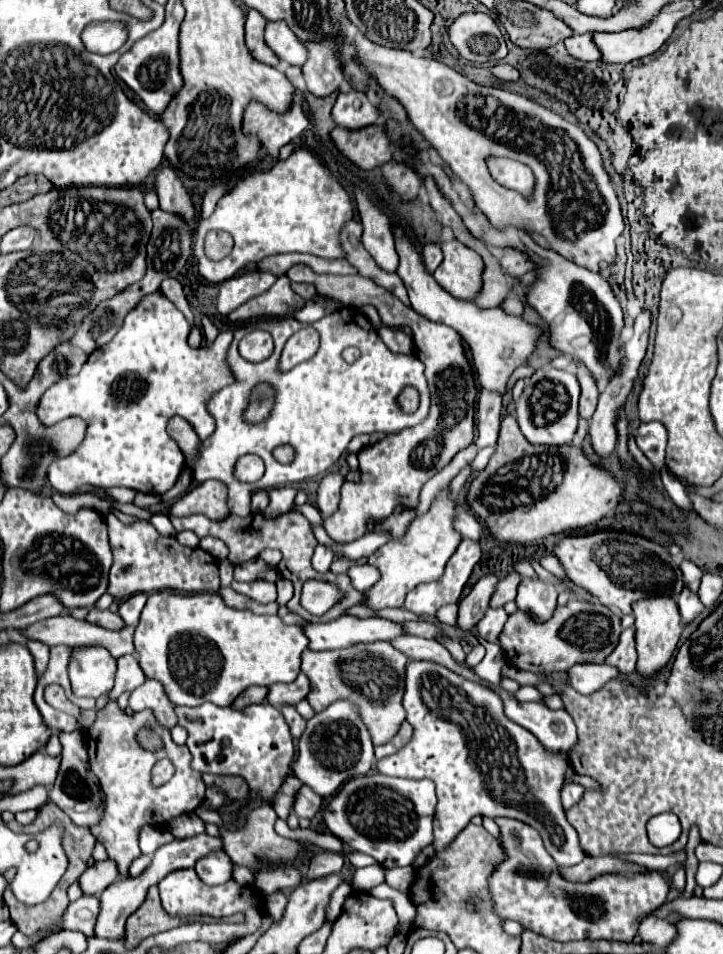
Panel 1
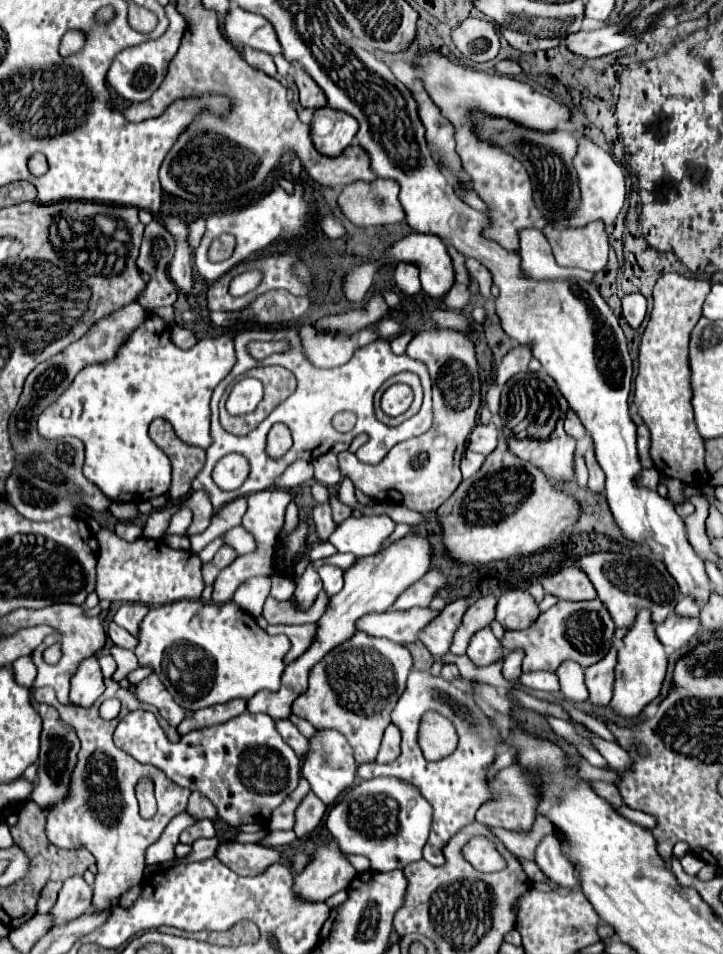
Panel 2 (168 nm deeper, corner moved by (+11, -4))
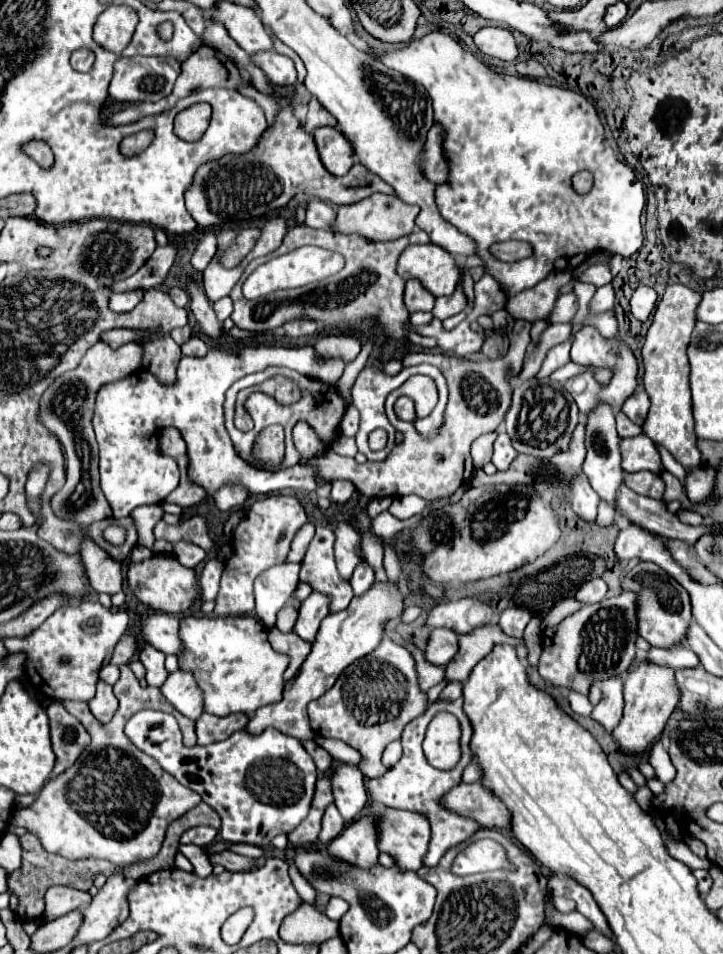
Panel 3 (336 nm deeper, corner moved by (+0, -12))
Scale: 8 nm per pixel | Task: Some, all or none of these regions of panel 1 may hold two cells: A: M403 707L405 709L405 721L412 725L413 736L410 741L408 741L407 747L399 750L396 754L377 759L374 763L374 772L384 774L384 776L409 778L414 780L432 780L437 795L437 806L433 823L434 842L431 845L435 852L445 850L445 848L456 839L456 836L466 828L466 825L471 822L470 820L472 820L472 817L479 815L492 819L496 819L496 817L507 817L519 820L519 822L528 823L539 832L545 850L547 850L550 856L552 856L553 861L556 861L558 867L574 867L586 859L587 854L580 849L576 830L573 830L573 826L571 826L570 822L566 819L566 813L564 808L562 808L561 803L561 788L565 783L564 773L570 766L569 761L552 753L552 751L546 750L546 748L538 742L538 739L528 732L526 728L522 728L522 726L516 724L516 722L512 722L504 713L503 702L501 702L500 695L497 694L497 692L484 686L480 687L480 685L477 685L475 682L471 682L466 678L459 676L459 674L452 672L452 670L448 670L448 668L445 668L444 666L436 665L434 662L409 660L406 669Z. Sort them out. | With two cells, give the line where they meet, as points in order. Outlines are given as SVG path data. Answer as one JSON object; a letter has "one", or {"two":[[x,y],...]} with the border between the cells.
{"A":"one"}

